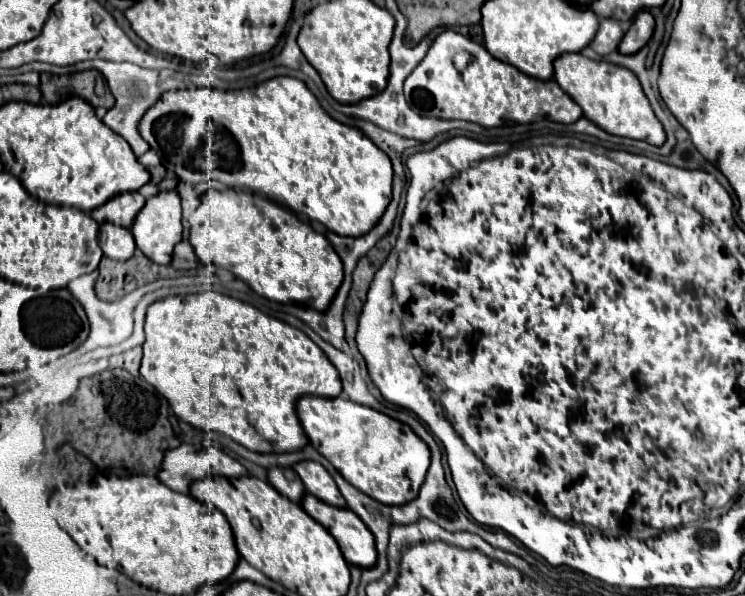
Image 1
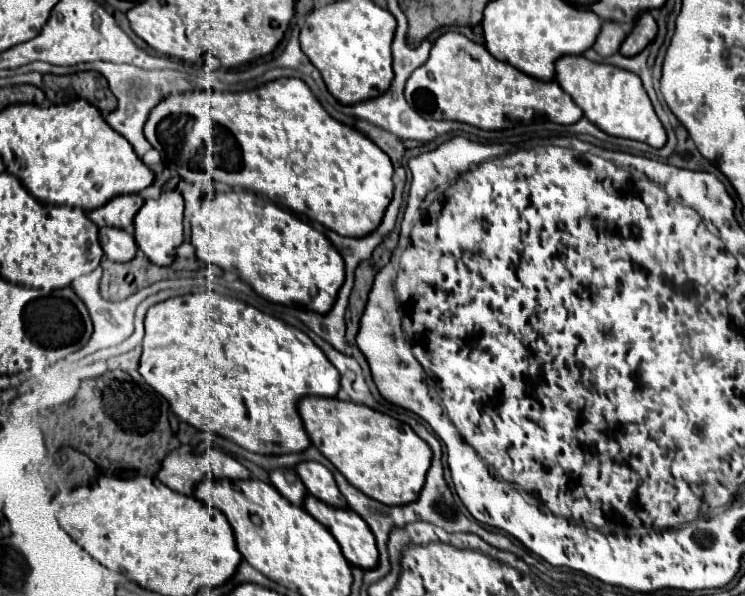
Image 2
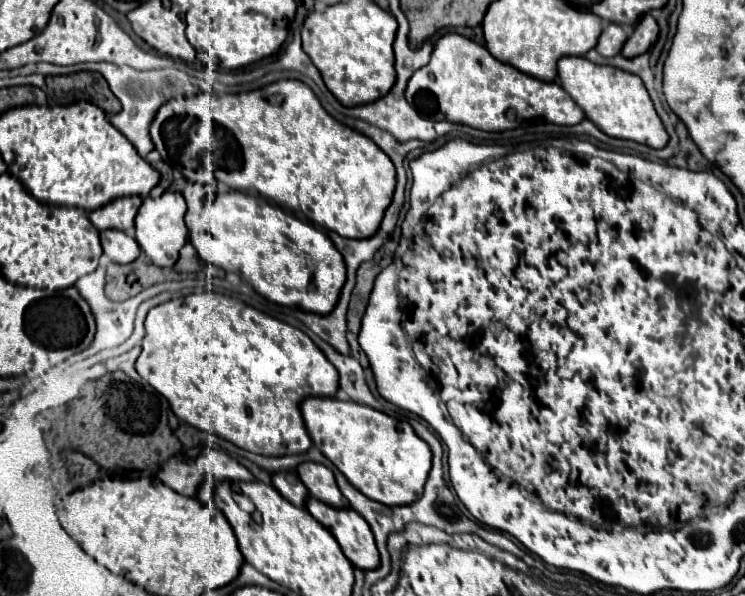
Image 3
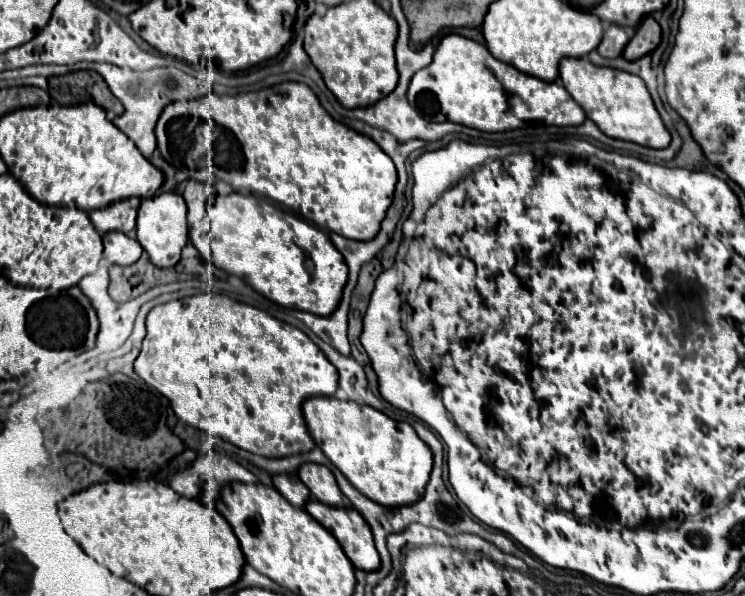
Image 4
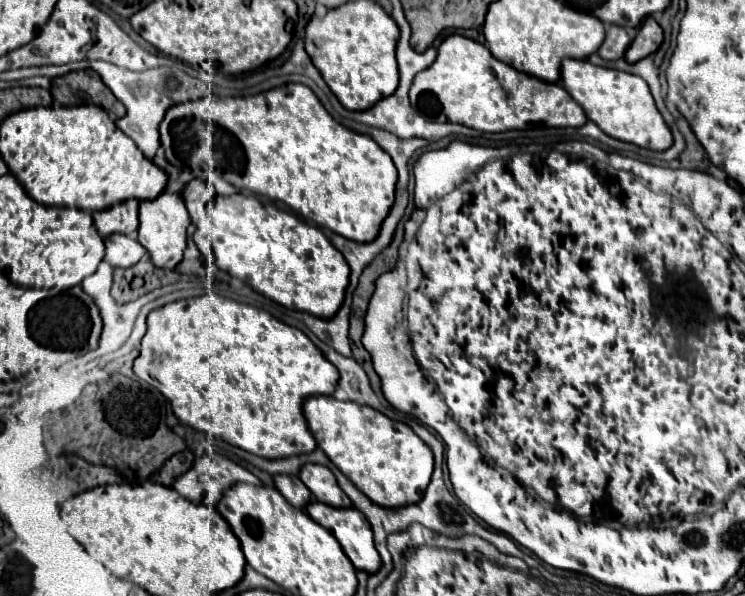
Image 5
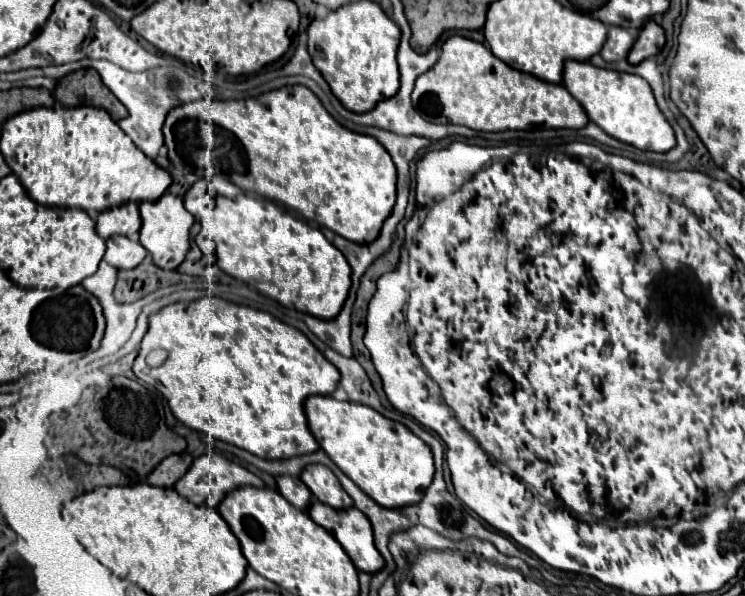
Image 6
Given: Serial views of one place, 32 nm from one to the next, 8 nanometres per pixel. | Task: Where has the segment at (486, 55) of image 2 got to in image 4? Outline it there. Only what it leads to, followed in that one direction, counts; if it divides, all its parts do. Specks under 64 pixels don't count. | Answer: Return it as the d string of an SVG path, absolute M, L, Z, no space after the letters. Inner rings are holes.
M458 34L442 38L432 64L414 74L408 88L408 100L412 108L430 122L456 122L468 128L476 128L480 132L506 132L524 128L530 122L542 122L546 126L580 126L586 120L584 110L558 82L544 82L524 72L518 72L510 64L496 60L486 46Z

